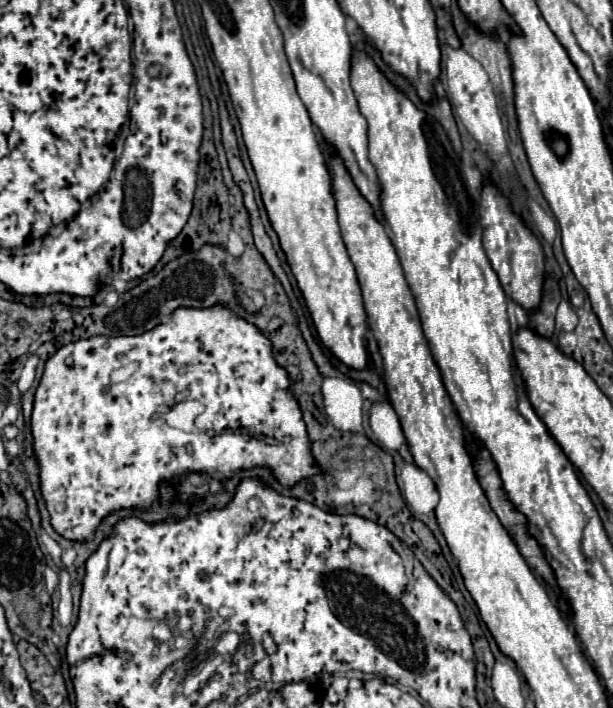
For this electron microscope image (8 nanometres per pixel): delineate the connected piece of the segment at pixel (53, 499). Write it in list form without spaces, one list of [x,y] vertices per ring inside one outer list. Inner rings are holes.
[[[216,305],[216,309],[178,309],[176,313],[172,313],[170,323],[160,325],[160,329],[152,329],[152,333],[144,333],[140,337],[92,337],[92,339],[80,339],[80,341],[74,341],[70,345],[60,347],[56,351],[56,355],[52,355],[46,363],[44,375],[40,379],[40,387],[36,389],[34,413],[32,413],[34,451],[36,451],[36,457],[40,461],[40,489],[42,489],[42,495],[46,499],[46,507],[48,507],[50,517],[52,517],[52,527],[66,539],[86,541],[92,535],[92,531],[96,529],[96,525],[102,521],[104,515],[112,513],[114,509],[128,509],[128,507],[148,509],[158,497],[156,489],[158,489],[158,483],[162,479],[176,479],[176,477],[182,477],[188,471],[202,471],[202,473],[208,473],[212,479],[226,479],[240,469],[264,465],[264,467],[270,467],[274,471],[276,479],[286,487],[292,487],[300,479],[318,473],[318,467],[312,463],[310,441],[308,441],[308,435],[306,435],[306,425],[302,421],[300,407],[298,407],[296,399],[290,395],[288,387],[290,387],[288,373],[286,373],[286,369],[276,365],[276,361],[272,357],[270,341],[252,323],[238,319],[234,313],[228,313],[228,309],[224,309],[220,305]],[[128,363],[138,363],[136,373],[124,383],[110,383],[110,373],[114,369],[128,365]],[[182,365],[186,365],[186,373],[180,373]],[[174,383],[180,385],[178,391],[176,391],[176,393],[182,393],[180,401],[196,399],[206,407],[204,413],[196,419],[196,427],[198,427],[196,433],[184,433],[184,431],[172,429],[162,417],[164,413],[168,413],[176,405]]]

